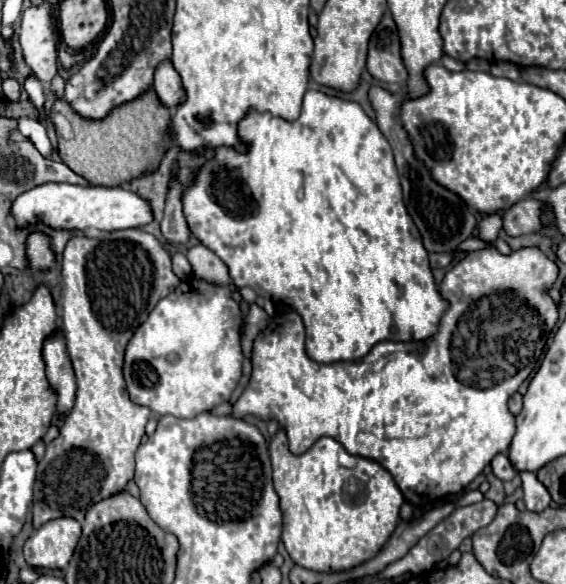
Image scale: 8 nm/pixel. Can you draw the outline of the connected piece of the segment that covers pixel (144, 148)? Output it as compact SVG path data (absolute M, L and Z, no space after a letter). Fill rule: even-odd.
M148 89L140 97L114 107L104 119L88 119L78 115L66 99L56 99L52 111L70 119L74 129L72 139L58 139L60 159L74 173L86 177L92 185L118 187L120 183L130 181L132 177L144 173L148 167L158 165L162 153L170 145L170 109L158 99L154 89Z

